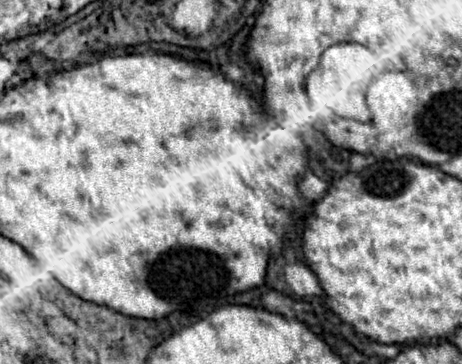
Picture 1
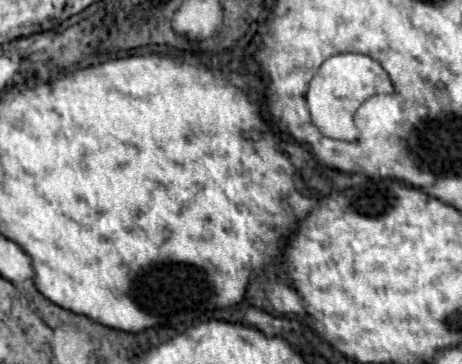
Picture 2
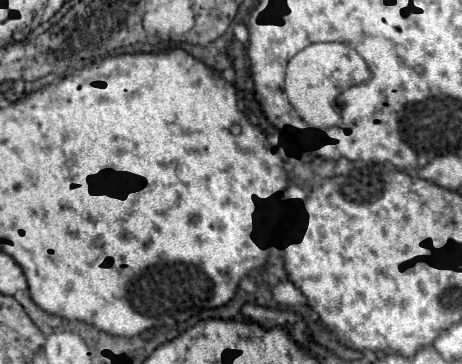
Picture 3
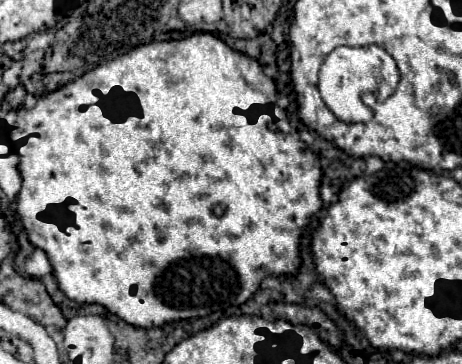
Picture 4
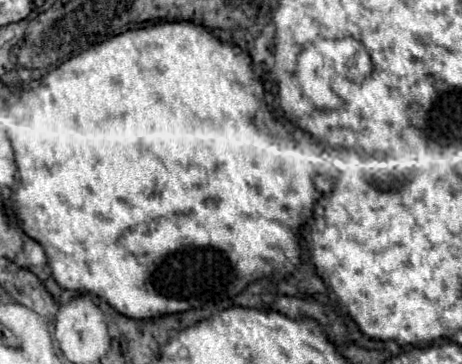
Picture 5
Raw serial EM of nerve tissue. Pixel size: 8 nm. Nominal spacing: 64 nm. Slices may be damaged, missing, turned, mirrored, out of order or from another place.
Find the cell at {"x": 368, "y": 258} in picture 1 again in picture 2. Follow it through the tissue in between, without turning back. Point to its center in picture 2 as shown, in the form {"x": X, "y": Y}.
{"x": 390, "y": 277}

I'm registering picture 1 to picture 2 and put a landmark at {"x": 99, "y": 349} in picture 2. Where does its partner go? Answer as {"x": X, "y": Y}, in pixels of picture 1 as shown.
{"x": 122, "y": 338}

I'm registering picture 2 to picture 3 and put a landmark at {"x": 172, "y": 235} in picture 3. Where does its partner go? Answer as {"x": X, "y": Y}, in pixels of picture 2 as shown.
{"x": 185, "y": 236}

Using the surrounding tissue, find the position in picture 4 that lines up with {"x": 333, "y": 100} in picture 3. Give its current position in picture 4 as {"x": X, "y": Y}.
{"x": 362, "y": 98}

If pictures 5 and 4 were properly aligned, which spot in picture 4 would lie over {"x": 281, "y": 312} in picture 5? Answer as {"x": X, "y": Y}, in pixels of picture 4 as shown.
{"x": 289, "y": 322}

